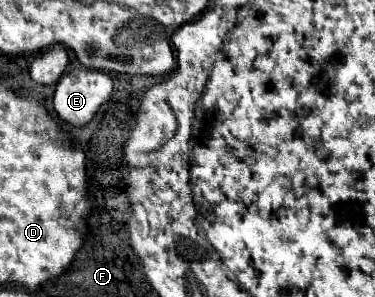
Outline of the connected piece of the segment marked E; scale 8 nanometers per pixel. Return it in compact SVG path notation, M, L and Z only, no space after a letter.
M88 68L66 72L54 92L52 106L60 120L70 126L88 124L98 108L110 98L112 80L108 74Z

